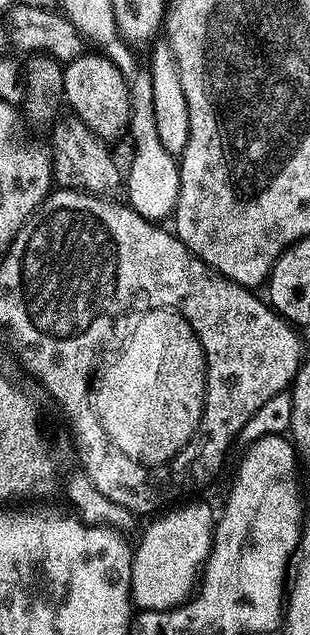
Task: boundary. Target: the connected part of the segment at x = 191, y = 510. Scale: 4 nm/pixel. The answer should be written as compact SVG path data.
M191 498L180 508L168 507L143 532L131 557L131 596L136 609L169 611L187 603L196 591L215 534L217 512L203 498Z

